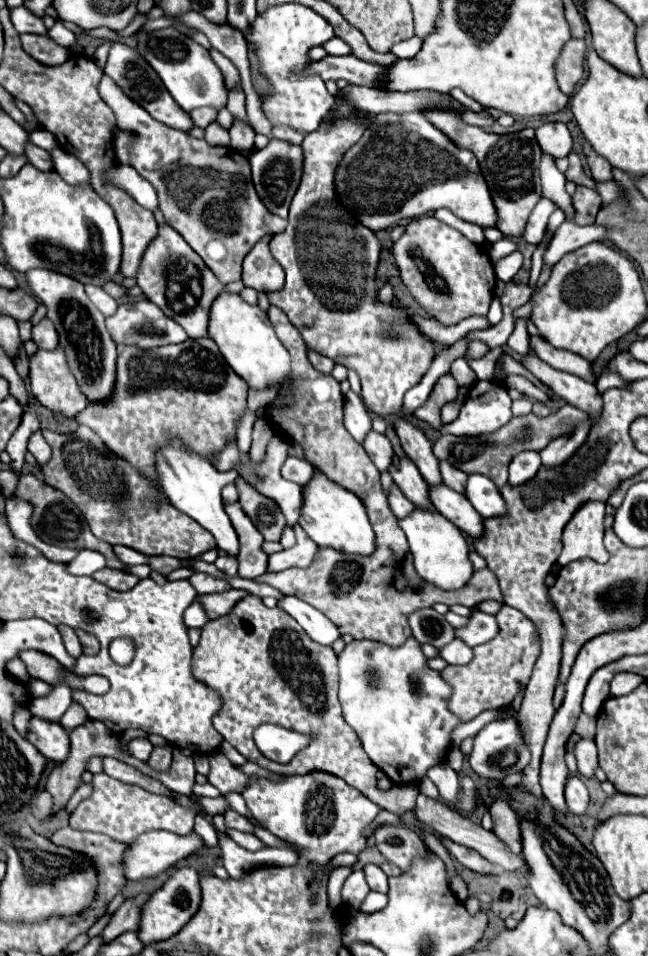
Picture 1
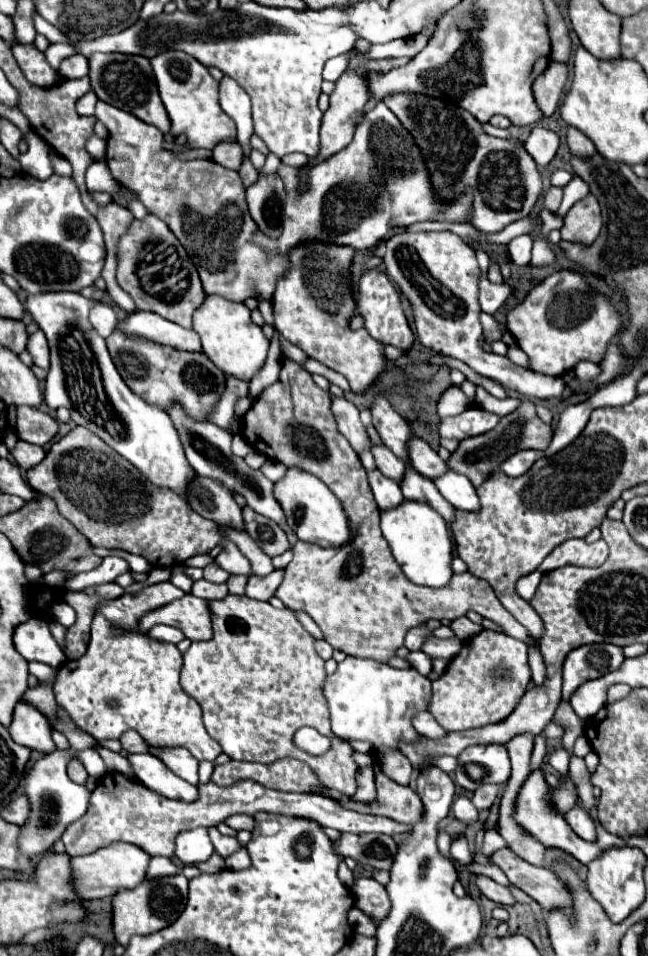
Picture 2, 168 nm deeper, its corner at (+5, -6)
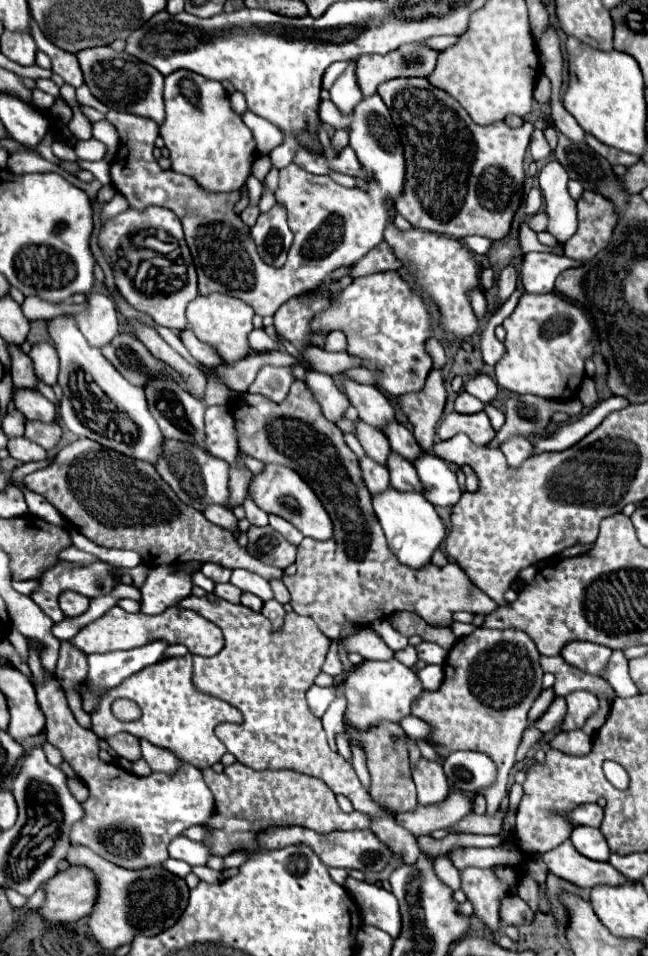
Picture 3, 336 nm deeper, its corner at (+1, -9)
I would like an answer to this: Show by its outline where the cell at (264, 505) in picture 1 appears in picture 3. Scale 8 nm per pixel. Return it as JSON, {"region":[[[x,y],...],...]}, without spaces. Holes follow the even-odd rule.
{"region":[[[251,526],[247,530],[247,536],[249,536],[247,552],[251,552],[251,556],[261,560],[263,564],[271,564],[271,566],[285,570],[287,566],[295,562],[297,546],[287,542],[271,526],[263,526],[263,528]]]}

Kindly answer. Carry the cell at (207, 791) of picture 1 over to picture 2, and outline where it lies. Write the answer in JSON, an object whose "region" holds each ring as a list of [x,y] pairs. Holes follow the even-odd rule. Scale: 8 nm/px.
{"region":[[[145,753],[145,755],[131,755],[129,763],[133,765],[135,777],[147,785],[149,789],[157,791],[163,797],[177,799],[177,801],[197,801],[199,799],[199,789],[197,785],[191,785],[177,777],[163,761],[159,761],[155,755]]]}

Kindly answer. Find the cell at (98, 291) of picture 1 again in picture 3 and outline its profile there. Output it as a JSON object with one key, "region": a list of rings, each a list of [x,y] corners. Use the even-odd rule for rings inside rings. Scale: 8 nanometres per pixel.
{"region":[[[87,294],[87,308],[73,314],[77,328],[95,348],[109,344],[119,334],[119,316],[115,302],[105,294]]]}

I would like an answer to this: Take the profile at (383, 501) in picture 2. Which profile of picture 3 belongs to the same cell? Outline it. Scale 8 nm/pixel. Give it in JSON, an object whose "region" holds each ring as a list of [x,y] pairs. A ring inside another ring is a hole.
{"region":[[[363,456],[363,458],[359,458],[359,466],[361,466],[365,486],[369,488],[371,494],[383,492],[383,490],[387,490],[387,486],[391,486],[389,484],[389,472],[383,464],[371,460],[369,456]]]}

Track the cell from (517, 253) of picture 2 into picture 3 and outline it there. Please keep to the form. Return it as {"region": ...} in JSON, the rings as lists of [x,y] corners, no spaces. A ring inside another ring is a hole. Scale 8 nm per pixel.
{"region":[[[509,264],[497,278],[497,308],[507,302],[507,298],[517,288],[517,270],[513,264]]]}

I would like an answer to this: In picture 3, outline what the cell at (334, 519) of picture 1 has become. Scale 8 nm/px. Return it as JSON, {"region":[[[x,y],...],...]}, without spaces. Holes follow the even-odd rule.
{"region":[[[265,464],[261,474],[255,474],[247,488],[253,502],[267,514],[277,514],[291,522],[295,528],[303,532],[303,536],[315,538],[315,540],[329,540],[331,538],[331,520],[325,512],[325,508],[319,504],[319,498],[311,488],[301,480],[301,476],[281,464]]]}

